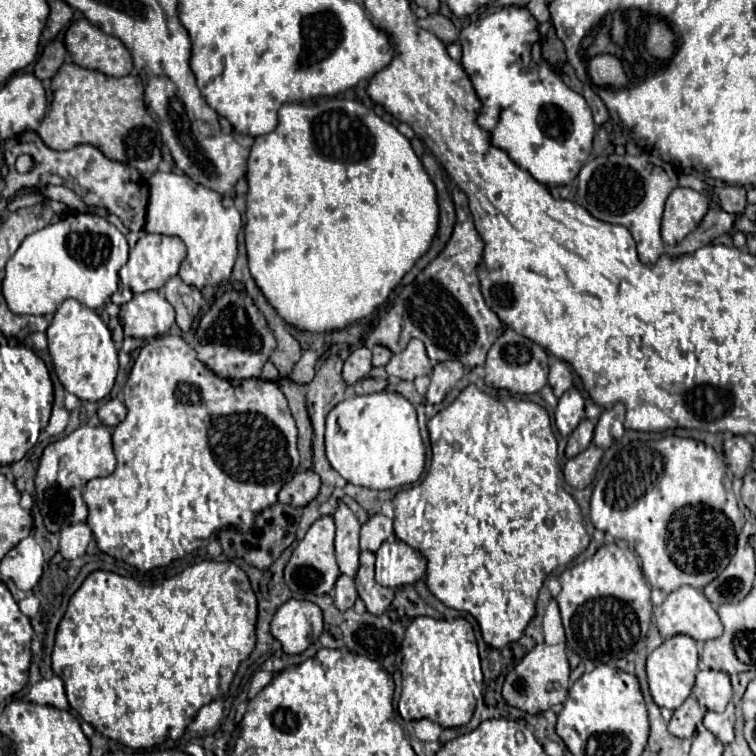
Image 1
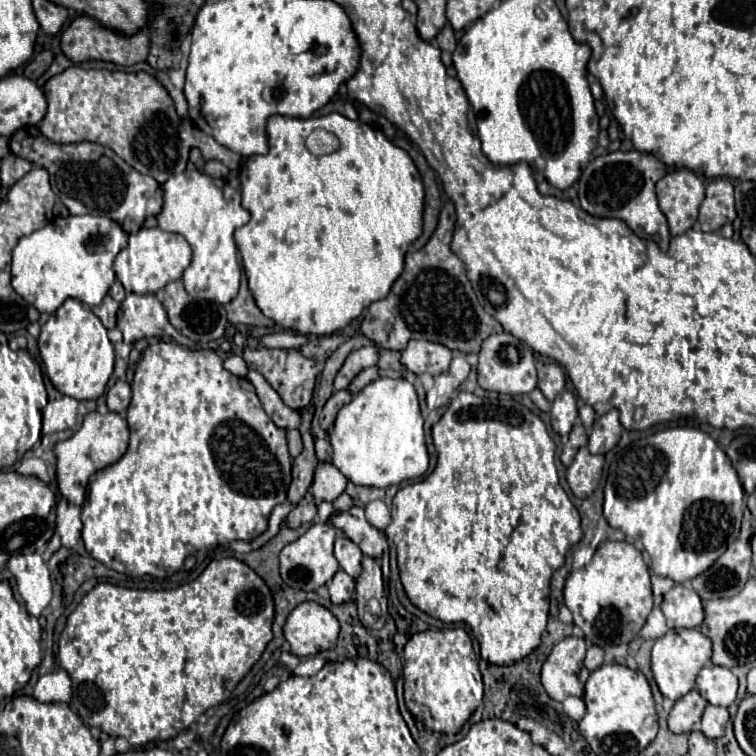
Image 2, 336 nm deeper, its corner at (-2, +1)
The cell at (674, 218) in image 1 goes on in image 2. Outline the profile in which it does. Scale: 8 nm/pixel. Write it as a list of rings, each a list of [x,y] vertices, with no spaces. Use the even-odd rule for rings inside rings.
[[[690,169],[666,173],[656,183],[656,195],[672,235],[682,235],[694,227],[704,195],[704,183]]]

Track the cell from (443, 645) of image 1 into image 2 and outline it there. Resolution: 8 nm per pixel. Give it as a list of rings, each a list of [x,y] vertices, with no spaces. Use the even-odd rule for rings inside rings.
[[[464,629],[416,633],[404,647],[404,699],[408,711],[438,733],[458,733],[483,702],[483,679],[472,641]]]

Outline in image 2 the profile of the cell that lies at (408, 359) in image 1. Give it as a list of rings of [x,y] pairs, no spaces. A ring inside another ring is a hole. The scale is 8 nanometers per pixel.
[[[410,341],[402,351],[402,365],[416,375],[422,375],[426,369],[430,375],[440,375],[448,369],[450,361],[452,351],[432,341]]]

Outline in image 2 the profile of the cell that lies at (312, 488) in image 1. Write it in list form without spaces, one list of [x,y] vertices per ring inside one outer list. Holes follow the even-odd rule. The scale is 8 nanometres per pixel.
[[[312,405],[302,411],[300,433],[302,433],[302,441],[304,441],[304,451],[292,463],[292,483],[290,483],[290,489],[288,489],[288,501],[294,503],[294,505],[306,495],[306,491],[312,483],[312,477],[314,477],[314,467],[318,463],[316,453],[314,453],[314,439],[310,437],[312,415],[314,415]]]

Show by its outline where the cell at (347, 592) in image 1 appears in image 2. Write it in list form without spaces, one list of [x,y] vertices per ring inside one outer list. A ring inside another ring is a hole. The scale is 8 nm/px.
[[[340,569],[332,577],[332,581],[328,583],[328,593],[330,593],[330,601],[332,603],[346,603],[346,601],[350,601],[352,593],[354,593],[354,579]]]

